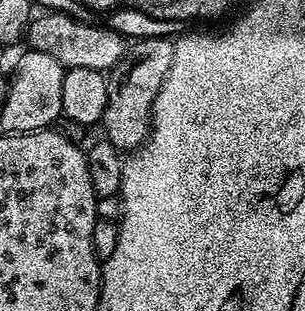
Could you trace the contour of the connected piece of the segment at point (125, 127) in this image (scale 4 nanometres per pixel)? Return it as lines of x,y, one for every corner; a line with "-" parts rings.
159,37
159,38
145,38
134,43
135,46
126,51
123,55
123,59
119,61
116,66
112,68
107,74
107,103
105,104
105,112
103,113
103,121
101,123
101,129
104,130
106,141
112,142
117,149
121,152
130,152
133,150
138,150
140,146
143,145
144,142
147,141
151,136
151,109
153,108
153,104
157,100
157,92
161,92
161,84
165,80
165,76
169,76
169,68
173,64
173,48
175,47
174,41
170,37

